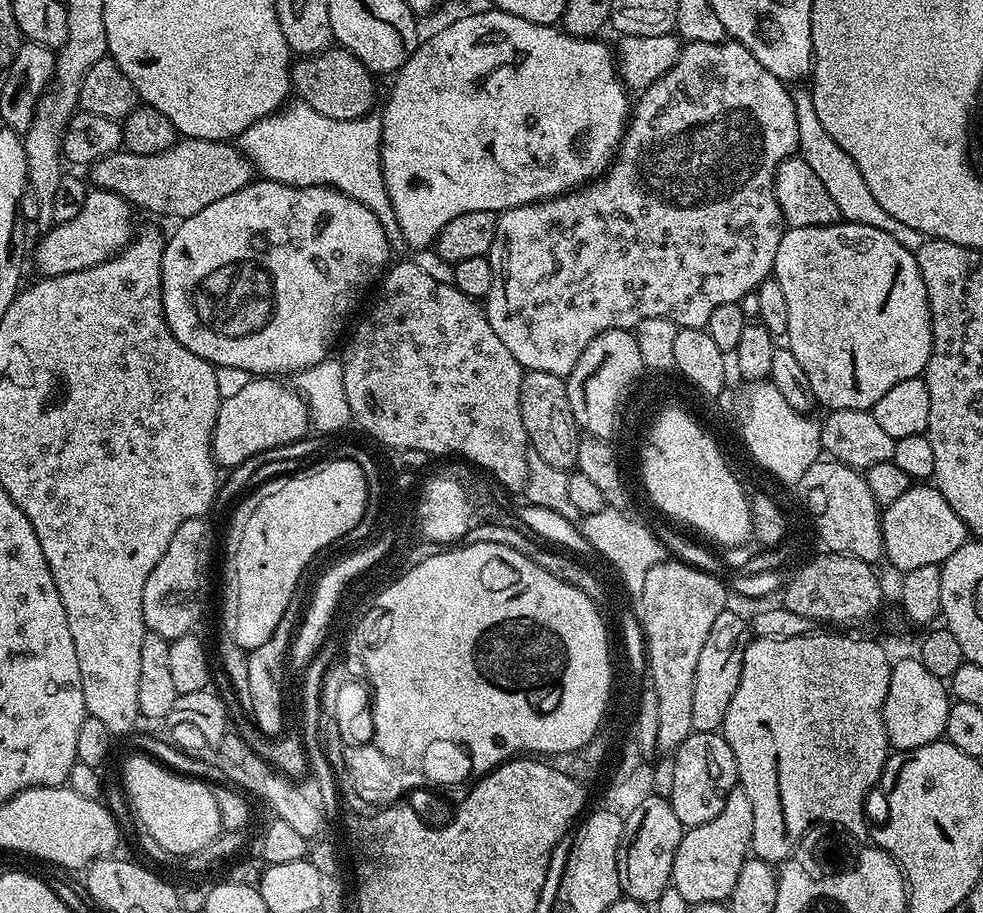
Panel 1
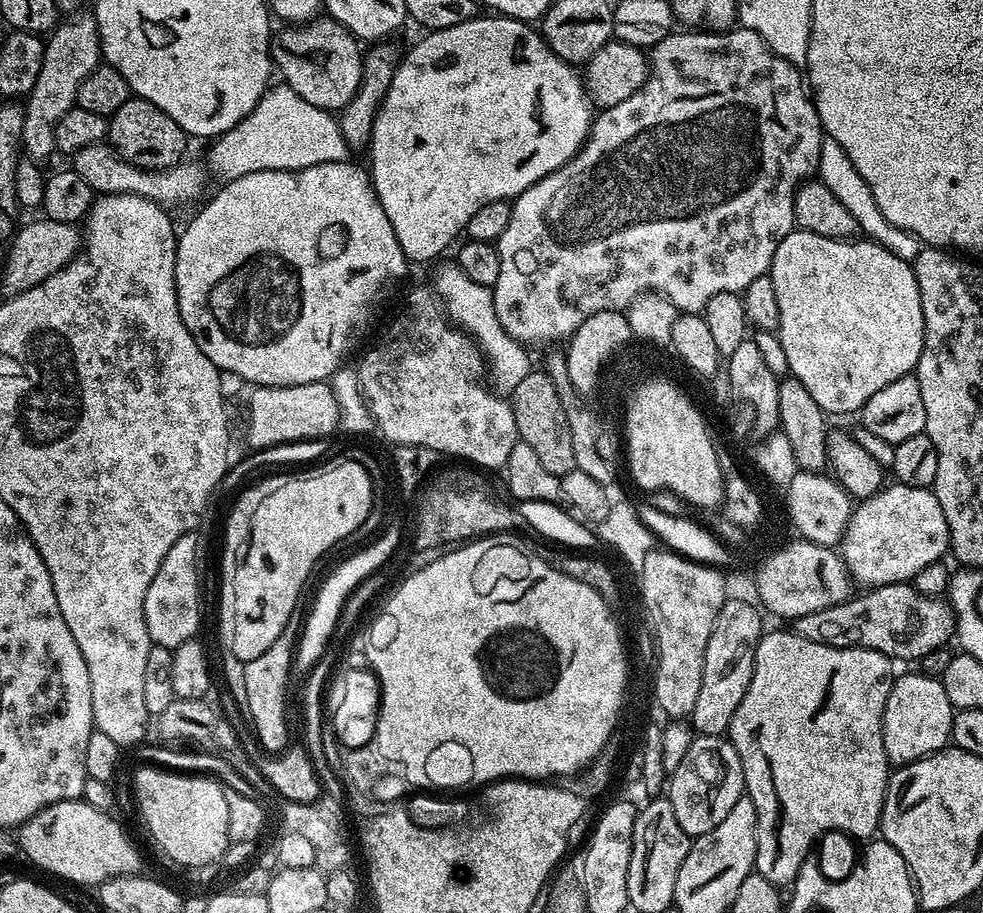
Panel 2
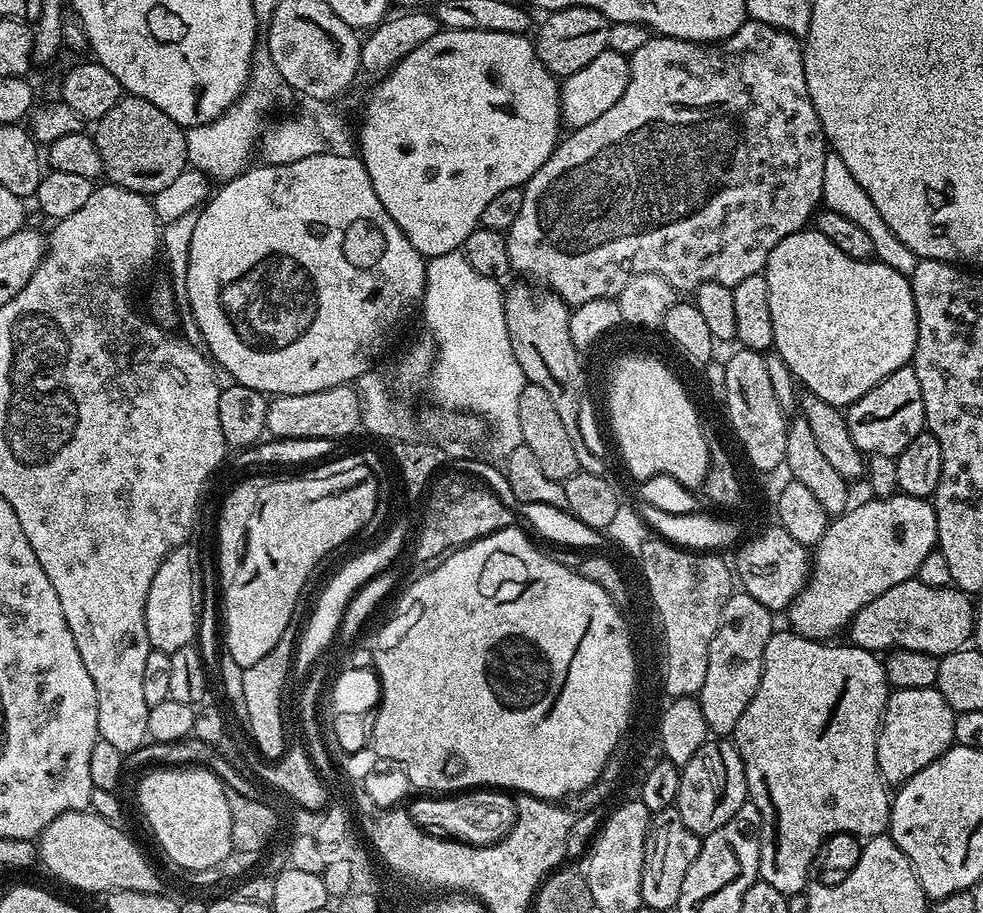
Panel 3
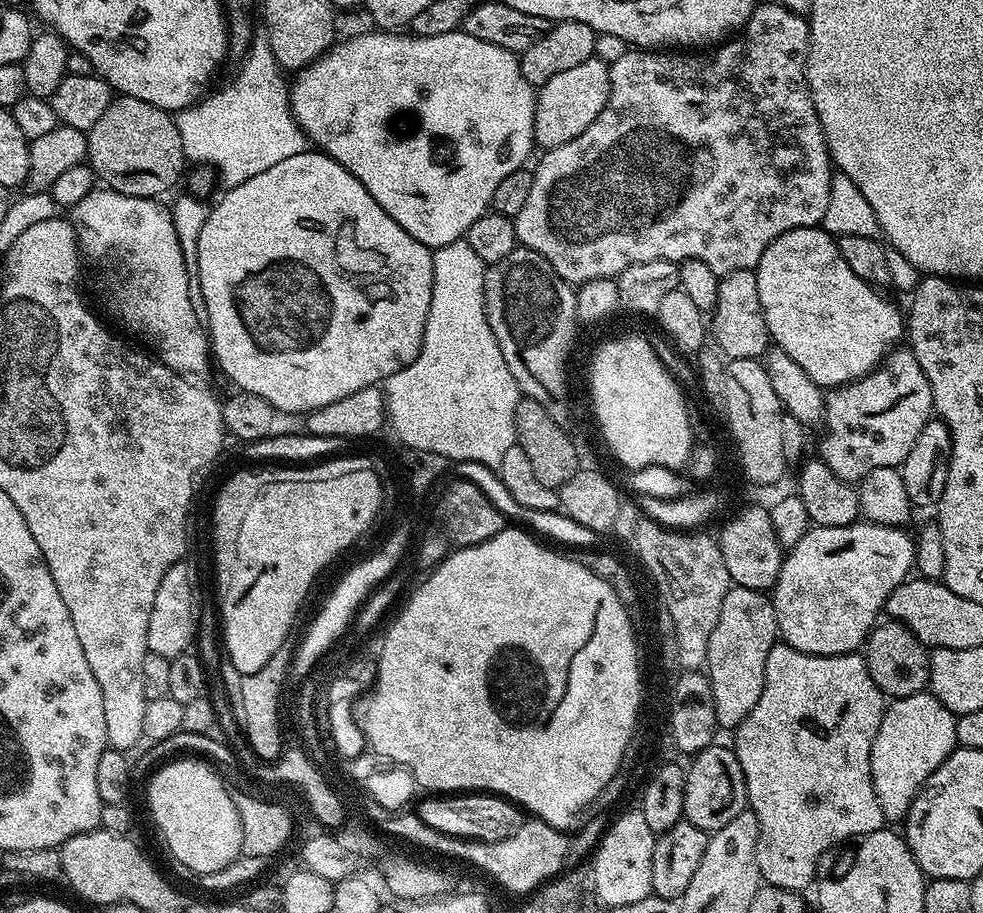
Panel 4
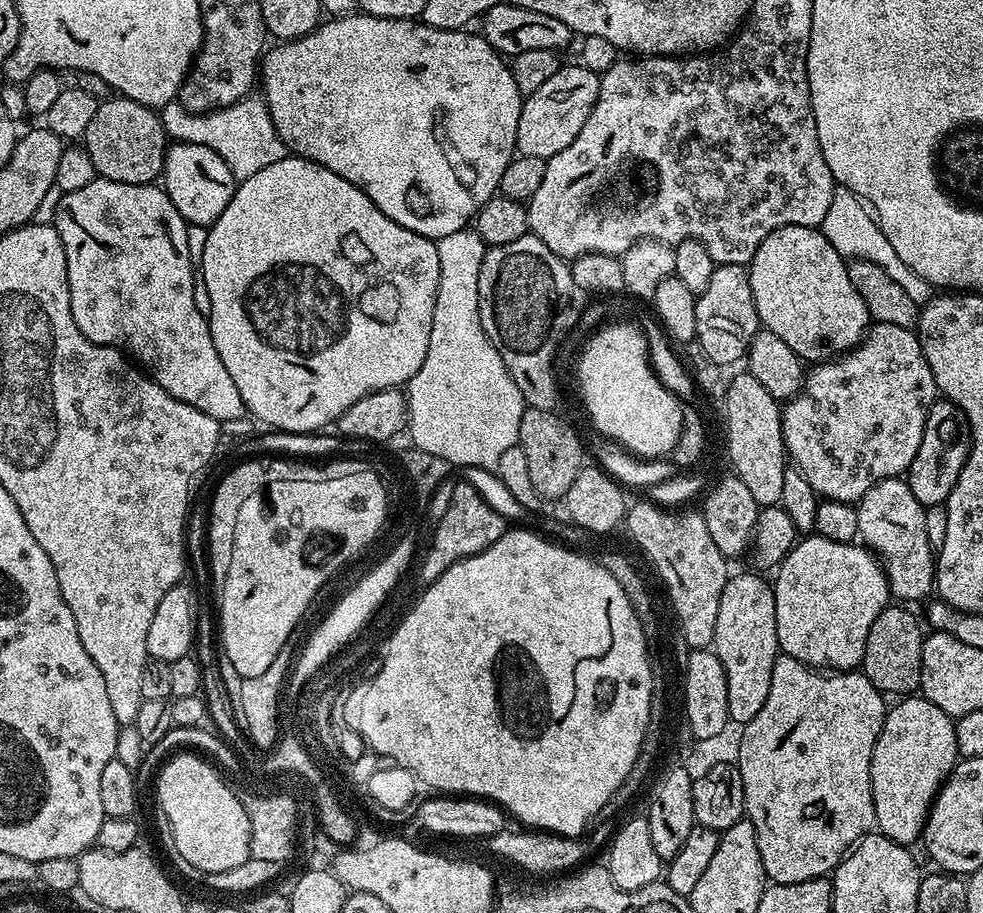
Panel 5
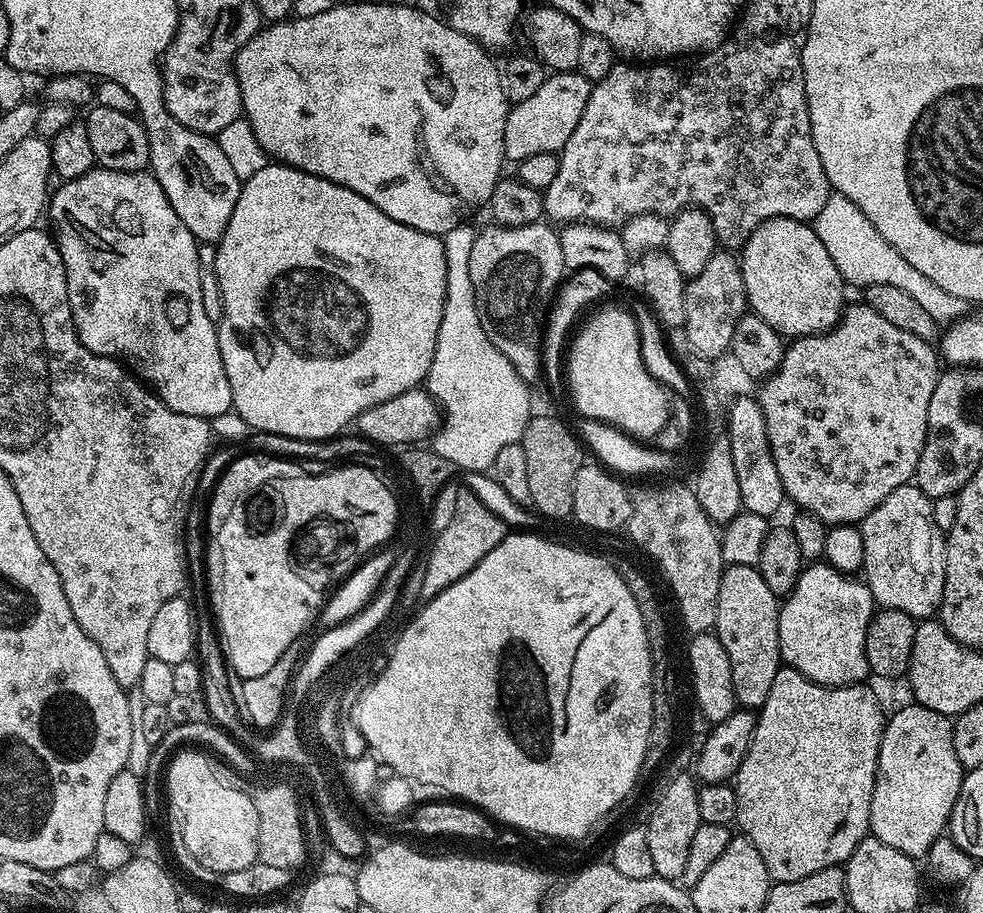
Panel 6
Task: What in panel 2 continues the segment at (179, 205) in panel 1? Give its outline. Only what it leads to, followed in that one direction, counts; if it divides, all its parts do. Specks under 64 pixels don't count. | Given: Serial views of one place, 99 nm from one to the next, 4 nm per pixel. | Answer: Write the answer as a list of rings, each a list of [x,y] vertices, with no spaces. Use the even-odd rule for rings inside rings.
[[[107,142],[86,146],[74,153],[71,160],[71,167],[84,179],[86,186],[92,188],[93,193],[100,196],[113,196],[114,194],[130,194],[133,192],[142,198],[153,200],[161,206],[184,204],[190,200],[198,199],[206,180],[205,165],[203,163],[201,163],[202,165],[195,164],[191,158],[162,170],[135,168],[133,164],[121,158],[113,150],[111,144]]]

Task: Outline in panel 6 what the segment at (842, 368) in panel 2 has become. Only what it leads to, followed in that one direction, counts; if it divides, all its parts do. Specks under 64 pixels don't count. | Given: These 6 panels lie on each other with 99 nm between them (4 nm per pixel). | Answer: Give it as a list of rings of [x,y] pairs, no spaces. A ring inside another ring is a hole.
[[[781,216],[762,222],[762,226],[758,226],[758,230],[750,234],[744,247],[739,249],[738,259],[742,282],[748,295],[748,308],[755,315],[762,317],[781,337],[818,336],[840,321],[846,307],[846,285],[838,274],[838,268],[831,261],[830,254],[826,254],[826,246],[818,242],[818,234],[813,230],[811,223]]]

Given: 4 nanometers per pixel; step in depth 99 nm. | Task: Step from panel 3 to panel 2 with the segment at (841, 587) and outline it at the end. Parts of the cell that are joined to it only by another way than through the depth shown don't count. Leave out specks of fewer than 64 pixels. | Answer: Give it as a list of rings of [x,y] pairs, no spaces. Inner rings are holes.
[[[892,482],[881,488],[878,494],[859,501],[855,505],[848,529],[844,531],[844,538],[838,545],[838,551],[840,559],[848,568],[848,575],[857,585],[877,588],[887,584],[909,583],[916,577],[918,570],[922,570],[922,566],[944,560],[949,551],[946,517],[942,514],[942,506],[938,506],[935,492],[931,488]]]

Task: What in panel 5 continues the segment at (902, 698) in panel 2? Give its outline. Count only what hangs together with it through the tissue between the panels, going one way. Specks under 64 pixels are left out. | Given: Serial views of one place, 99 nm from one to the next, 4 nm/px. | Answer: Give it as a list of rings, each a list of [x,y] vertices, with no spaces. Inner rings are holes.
[[[912,694],[887,709],[870,762],[874,814],[879,835],[905,846],[921,839],[932,801],[958,763],[956,726],[934,702]]]

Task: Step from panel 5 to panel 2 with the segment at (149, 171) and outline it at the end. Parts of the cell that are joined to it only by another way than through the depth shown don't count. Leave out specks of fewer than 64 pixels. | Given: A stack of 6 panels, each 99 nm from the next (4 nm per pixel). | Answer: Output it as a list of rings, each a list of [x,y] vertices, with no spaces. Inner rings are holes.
[[[133,95],[126,102],[122,102],[118,110],[114,110],[108,121],[106,140],[121,158],[135,168],[162,170],[185,159],[184,147],[187,146],[189,137],[178,126],[178,122],[170,118],[170,114],[162,114],[162,110],[154,106],[154,102],[146,102],[141,96]]]

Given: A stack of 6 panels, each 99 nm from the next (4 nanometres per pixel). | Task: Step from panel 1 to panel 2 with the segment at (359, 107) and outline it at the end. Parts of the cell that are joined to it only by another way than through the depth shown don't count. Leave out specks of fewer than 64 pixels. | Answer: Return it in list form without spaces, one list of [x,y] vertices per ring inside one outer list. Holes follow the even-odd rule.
[[[317,18],[303,26],[281,29],[275,33],[270,47],[275,71],[284,75],[283,83],[311,106],[323,108],[331,114],[339,113],[360,89],[364,65],[361,41],[331,18]]]

